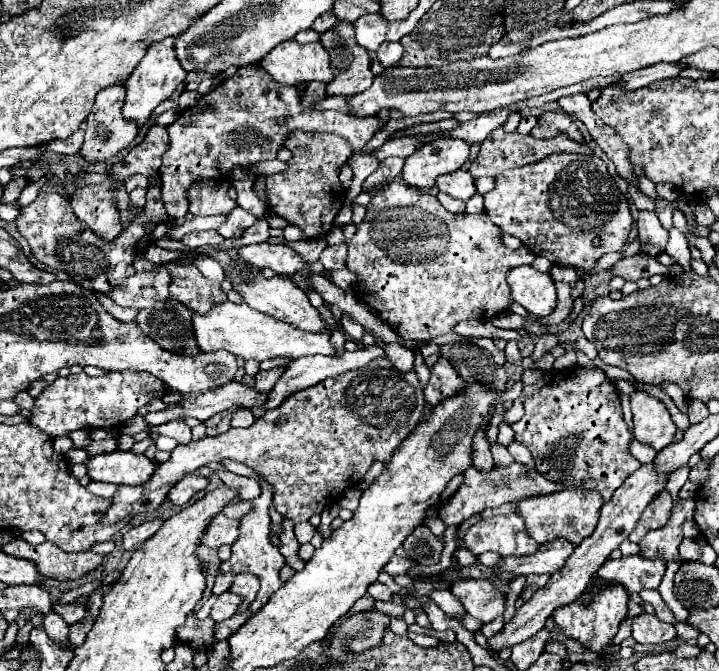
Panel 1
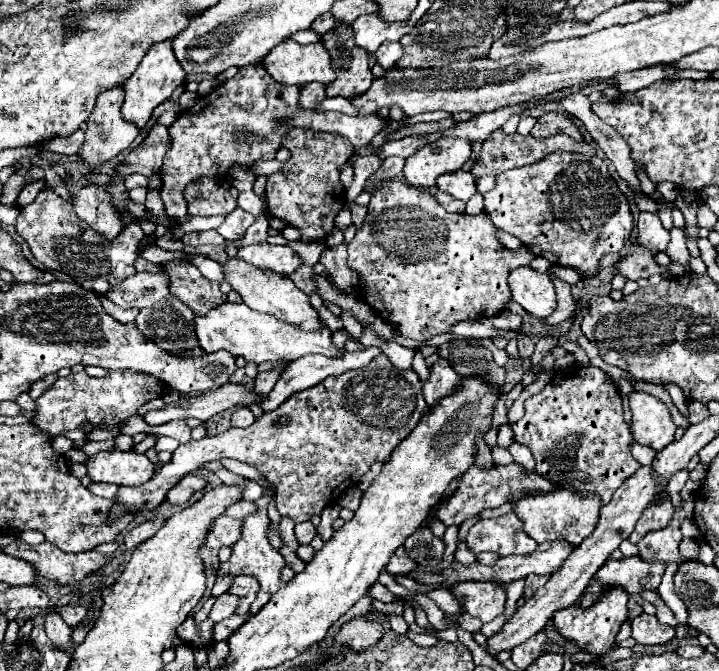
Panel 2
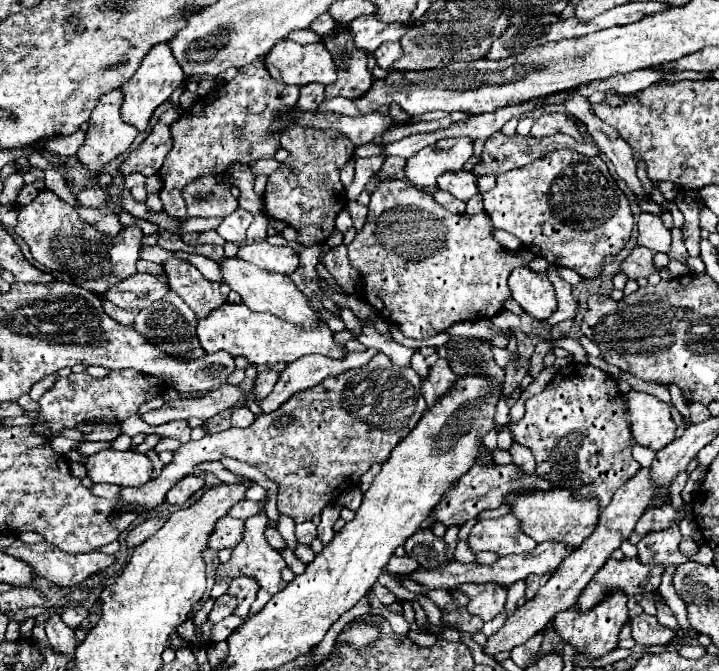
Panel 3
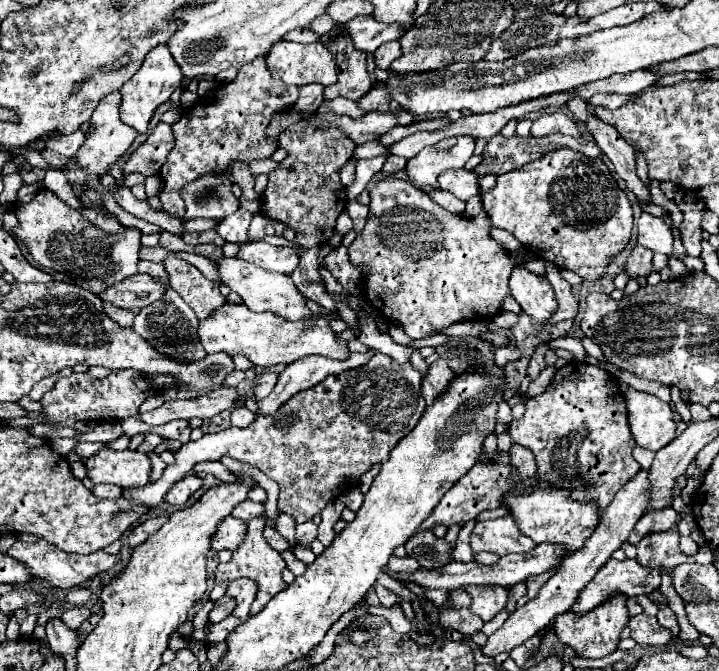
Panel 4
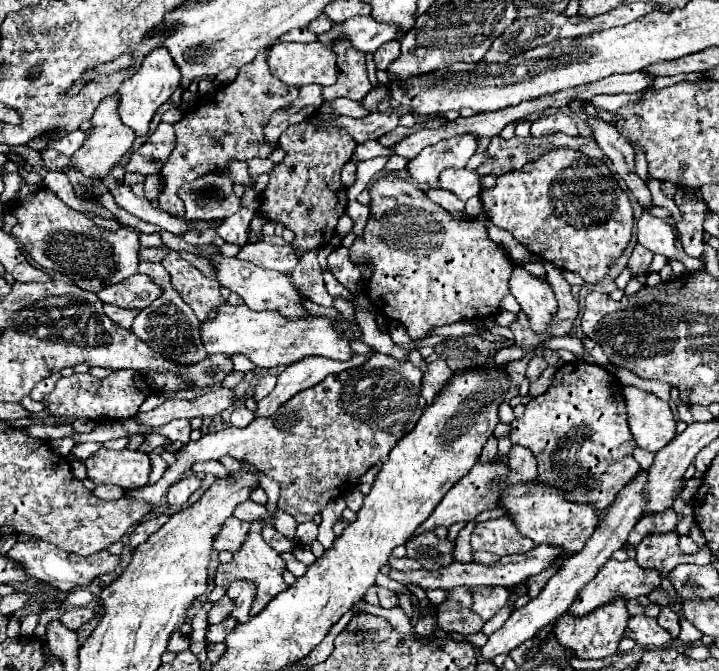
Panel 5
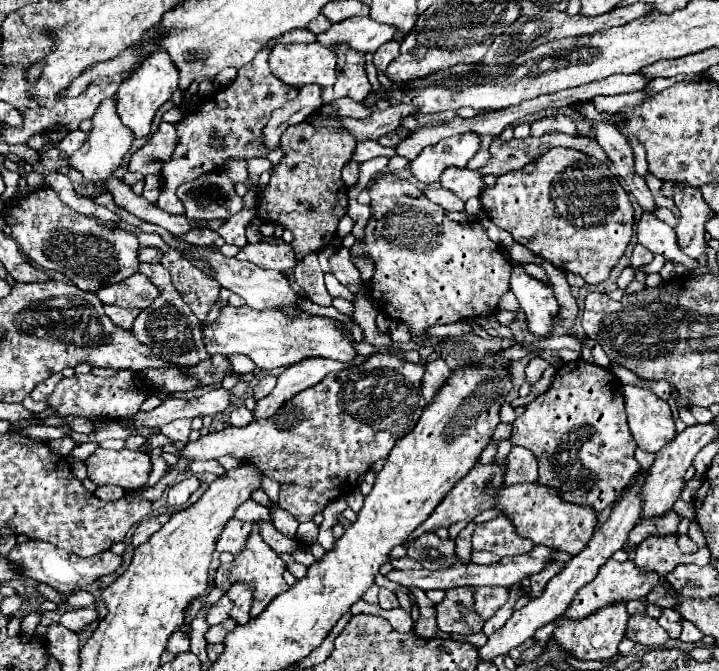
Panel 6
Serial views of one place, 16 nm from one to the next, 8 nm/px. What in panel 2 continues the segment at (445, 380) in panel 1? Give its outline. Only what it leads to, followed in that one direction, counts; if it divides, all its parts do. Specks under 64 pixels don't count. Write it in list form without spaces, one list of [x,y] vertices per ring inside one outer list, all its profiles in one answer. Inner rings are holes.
[[[440,358],[430,368],[430,380],[428,380],[428,384],[424,384],[422,392],[424,392],[424,398],[426,398],[428,406],[436,406],[438,400],[456,392],[456,388],[460,388],[460,384],[462,384],[462,378],[454,372],[450,362]]]

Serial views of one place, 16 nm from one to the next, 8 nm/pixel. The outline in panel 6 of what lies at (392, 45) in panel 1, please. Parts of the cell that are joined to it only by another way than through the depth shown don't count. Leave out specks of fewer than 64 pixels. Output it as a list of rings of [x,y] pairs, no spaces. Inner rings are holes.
[[[396,40],[386,42],[386,44],[382,44],[382,46],[374,52],[374,64],[376,64],[378,70],[386,70],[388,64],[390,64],[396,56],[400,56],[400,44],[398,44]]]

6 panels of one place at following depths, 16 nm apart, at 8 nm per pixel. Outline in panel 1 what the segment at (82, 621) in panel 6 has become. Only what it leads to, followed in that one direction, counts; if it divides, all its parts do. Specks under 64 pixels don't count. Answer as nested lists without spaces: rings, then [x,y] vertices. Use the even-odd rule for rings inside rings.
[[[54,602],[52,608],[64,618],[66,624],[74,624],[76,620],[80,620],[84,616],[84,610],[80,610],[80,604],[60,604],[60,602]]]

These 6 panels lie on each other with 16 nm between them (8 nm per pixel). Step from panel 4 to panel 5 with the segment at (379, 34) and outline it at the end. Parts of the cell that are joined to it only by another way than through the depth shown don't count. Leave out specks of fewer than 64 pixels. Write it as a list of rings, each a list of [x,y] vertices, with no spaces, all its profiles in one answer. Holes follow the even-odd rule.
[[[354,16],[354,20],[346,20],[344,24],[334,24],[330,32],[320,34],[318,40],[328,46],[334,40],[348,38],[352,46],[360,52],[376,52],[384,42],[398,40],[400,28],[396,24],[376,22],[372,16]]]

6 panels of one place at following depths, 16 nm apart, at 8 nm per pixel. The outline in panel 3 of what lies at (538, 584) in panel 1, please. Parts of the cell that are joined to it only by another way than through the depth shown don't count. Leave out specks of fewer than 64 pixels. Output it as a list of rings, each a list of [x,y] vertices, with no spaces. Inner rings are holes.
[[[532,574],[532,576],[528,576],[528,578],[526,578],[526,598],[530,600],[530,598],[538,592],[538,588],[548,582],[548,578],[550,578],[550,576],[546,576],[546,574],[542,574],[542,576]]]

